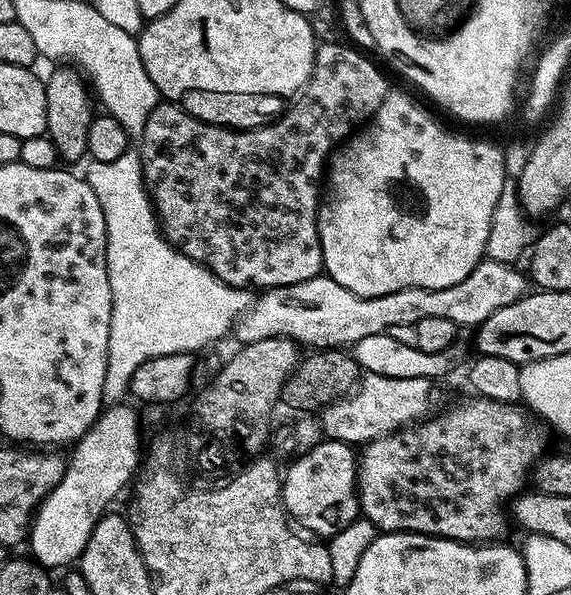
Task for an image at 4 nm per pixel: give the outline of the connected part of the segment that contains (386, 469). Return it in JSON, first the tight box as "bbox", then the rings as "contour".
{"bbox":[357,398,547,544],"contour":[[[469,398],[452,404],[447,411],[431,414],[417,425],[373,439],[361,448],[357,456],[358,506],[361,514],[372,521],[379,532],[411,531],[461,543],[484,544],[505,540],[508,515],[502,512],[502,502],[523,494],[534,460],[542,458],[547,450],[547,428],[521,406]]]}

